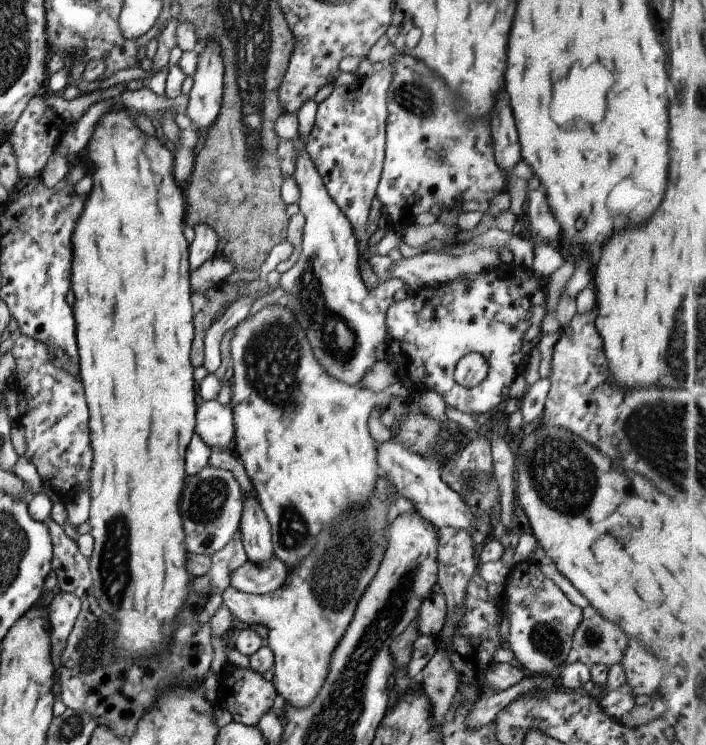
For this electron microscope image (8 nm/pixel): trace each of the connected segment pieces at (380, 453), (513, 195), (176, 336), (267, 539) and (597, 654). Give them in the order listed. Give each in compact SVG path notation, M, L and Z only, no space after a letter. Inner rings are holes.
M393 438L382 443L376 442L375 447L382 476L387 475L392 480L397 492L412 502L419 515L431 522L436 529L456 527L469 532L474 522L471 510L464 504L462 497L442 480L441 464L411 453Z
M520 159L517 165L511 170L511 174L508 175L507 181L507 193L510 197L509 209L518 217L524 216L524 200L529 196L530 180L534 178L536 174L532 172L532 168L524 162L524 159Z
M112 107L106 111L100 117L100 122L97 122L96 128L94 128L94 134L90 137L88 144L85 146L85 156L83 157L88 164L90 164L90 174L92 174L92 192L84 204L84 210L80 214L80 218L76 221L73 233L72 233L72 258L71 258L71 288L72 292L75 294L75 302L71 306L73 308L73 313L75 316L75 329L76 329L76 342L77 349L79 352L79 378L84 384L84 390L86 390L86 400L88 400L88 408L90 408L90 430L92 430L92 450L94 450L94 464L92 464L92 480L89 494L91 496L91 509L88 517L88 523L92 527L90 532L92 538L96 540L94 542L94 552L92 552L89 559L90 572L93 578L93 593L95 594L96 600L100 602L100 608L110 612L112 616L116 616L120 628L118 628L118 636L116 636L116 654L124 654L124 656L152 656L156 650L162 650L166 646L166 640L170 638L172 634L172 622L176 618L176 614L180 612L182 604L184 604L184 598L186 598L187 590L189 589L189 582L194 578L188 572L185 562L187 559L186 546L184 546L184 532L182 532L182 520L180 520L180 492L184 488L184 456L186 456L186 446L190 442L190 438L195 433L194 429L196 426L195 410L196 410L196 388L194 388L194 376L192 376L192 364L190 364L190 344L192 344L192 338L194 338L194 324L192 324L192 302L190 302L190 274L188 274L188 260L189 260L189 243L184 238L184 196L182 196L182 190L178 188L176 184L177 180L172 176L175 174L175 155L169 148L164 145L164 138L162 135L146 135L139 127L136 125L133 119L133 114L124 107Z
M254 493L244 496L239 532L247 558L252 562L261 565L274 557L271 526Z
M596 613L589 619L583 619L573 634L573 643L569 652L567 662L582 662L587 667L592 665L605 664L607 667L614 663L620 663L622 655L628 646L629 639L627 634L615 622L604 618L600 613Z

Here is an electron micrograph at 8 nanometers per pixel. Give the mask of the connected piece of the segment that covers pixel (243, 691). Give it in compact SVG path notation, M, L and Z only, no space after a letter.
M236 667L233 676L227 680L226 708L233 720L246 726L258 725L260 718L274 704L277 695L274 683L260 673L241 667Z

